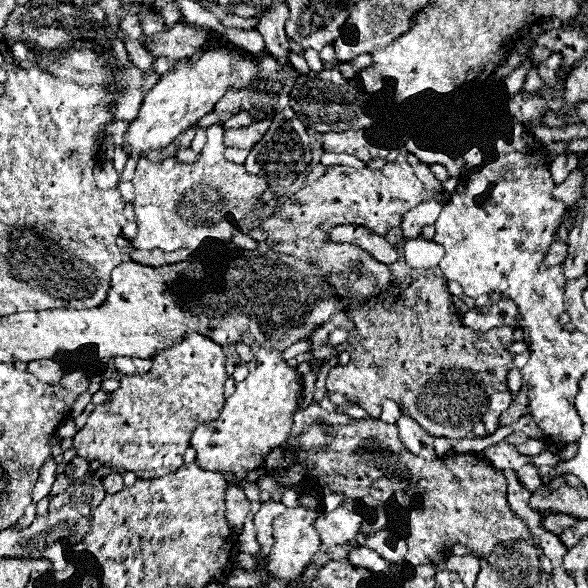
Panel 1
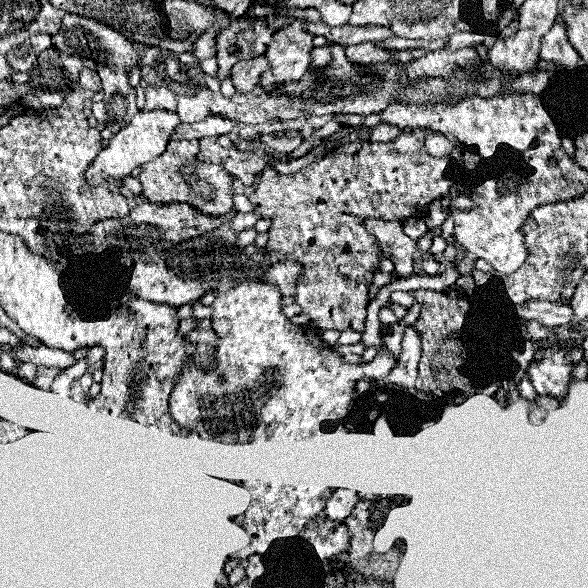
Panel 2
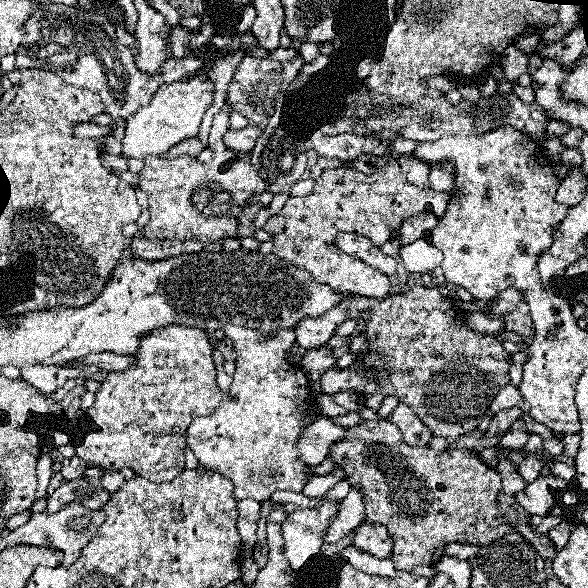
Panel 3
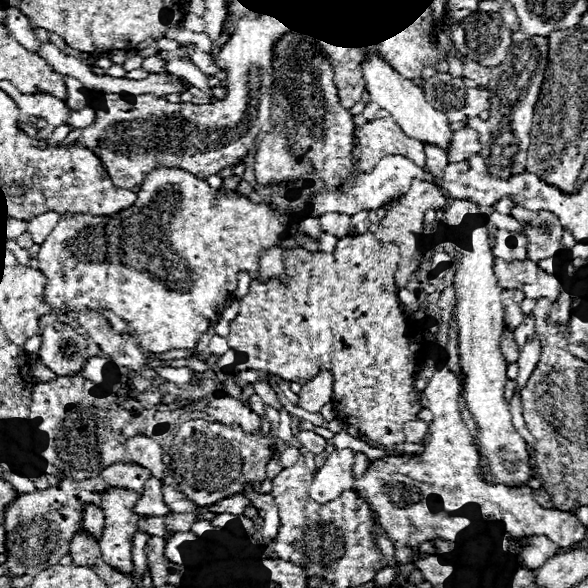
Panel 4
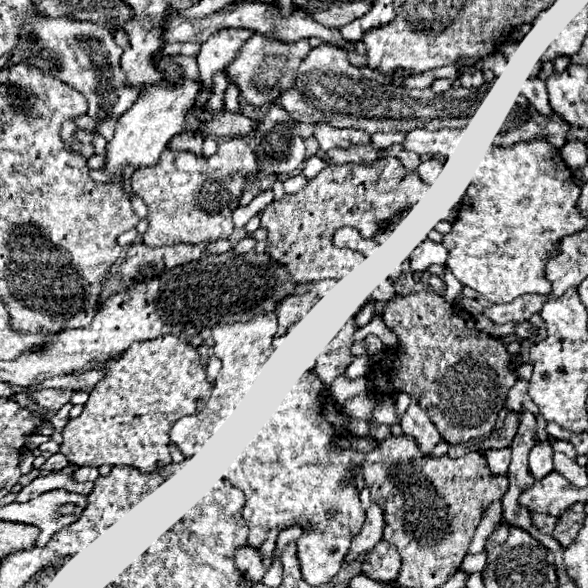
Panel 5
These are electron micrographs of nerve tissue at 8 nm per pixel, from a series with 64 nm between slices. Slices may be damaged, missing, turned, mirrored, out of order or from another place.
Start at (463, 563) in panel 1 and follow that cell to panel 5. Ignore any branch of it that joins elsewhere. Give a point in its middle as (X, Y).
(475, 585)

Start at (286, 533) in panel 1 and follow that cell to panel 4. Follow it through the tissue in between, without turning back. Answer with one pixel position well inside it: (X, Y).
(163, 266)

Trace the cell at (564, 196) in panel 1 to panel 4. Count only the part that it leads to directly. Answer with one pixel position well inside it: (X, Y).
(437, 572)

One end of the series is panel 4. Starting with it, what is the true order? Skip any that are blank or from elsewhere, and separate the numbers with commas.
4, 2, 5, 3, 1

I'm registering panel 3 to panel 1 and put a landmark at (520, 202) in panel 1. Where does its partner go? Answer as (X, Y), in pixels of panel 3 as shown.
(523, 206)

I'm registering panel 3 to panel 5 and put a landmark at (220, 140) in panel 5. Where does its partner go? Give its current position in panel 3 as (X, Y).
(222, 149)

